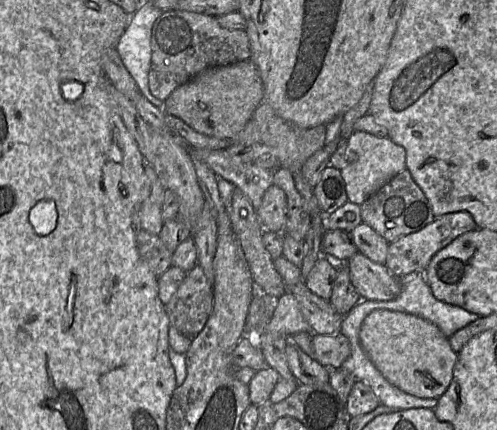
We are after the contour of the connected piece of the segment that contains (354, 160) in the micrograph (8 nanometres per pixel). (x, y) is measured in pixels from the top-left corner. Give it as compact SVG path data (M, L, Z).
M354 131L347 141L346 166L341 170L348 200L361 205L395 175L406 168L406 150L389 137Z

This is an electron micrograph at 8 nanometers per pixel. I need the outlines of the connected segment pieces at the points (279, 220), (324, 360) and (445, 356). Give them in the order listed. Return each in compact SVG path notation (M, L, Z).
M270 186L262 197L257 216L266 231L283 233L286 223L287 202L285 192L278 186Z
M315 334L312 337L314 359L326 368L339 368L349 357L351 346L347 337Z
M385 309L373 310L364 319L360 328L359 338L360 338L360 343L362 345L362 348L364 349L365 353L370 358L374 366L377 368L377 370L383 375L383 377L390 384L396 386L400 390L419 398L437 398L438 399L445 393L445 391L449 387L453 378L453 370L458 358L458 353L456 353L452 349L449 342L449 338L445 336L443 332L436 325L427 321L426 319L413 314L404 313L404 312L397 312L397 311L391 311L391 310L385 310Z

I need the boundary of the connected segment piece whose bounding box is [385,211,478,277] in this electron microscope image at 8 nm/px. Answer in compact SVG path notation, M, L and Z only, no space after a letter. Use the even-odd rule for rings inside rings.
M467 211L447 213L426 225L421 230L402 236L389 243L385 265L397 277L402 277L412 272L425 273L435 254L450 244L454 239L466 232L478 228L473 216Z

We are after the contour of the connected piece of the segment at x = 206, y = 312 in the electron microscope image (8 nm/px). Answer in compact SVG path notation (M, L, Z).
M196 264L173 294L165 309L170 320L182 335L193 339L206 325L214 304L213 284L202 267Z

